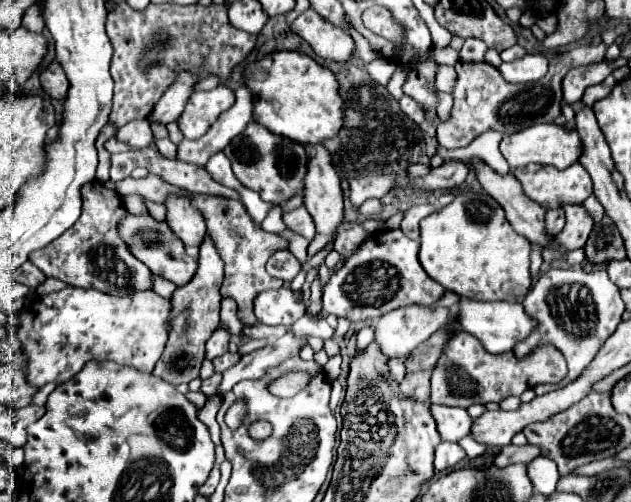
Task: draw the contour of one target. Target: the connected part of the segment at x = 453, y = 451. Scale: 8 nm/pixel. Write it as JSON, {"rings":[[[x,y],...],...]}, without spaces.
{"rings":[[[441,442],[437,448],[435,448],[435,472],[443,472],[447,468],[453,468],[457,466],[461,460],[463,460],[465,452],[459,444],[453,444],[453,442]]]}

